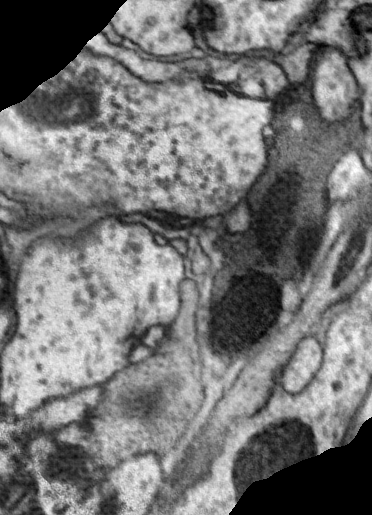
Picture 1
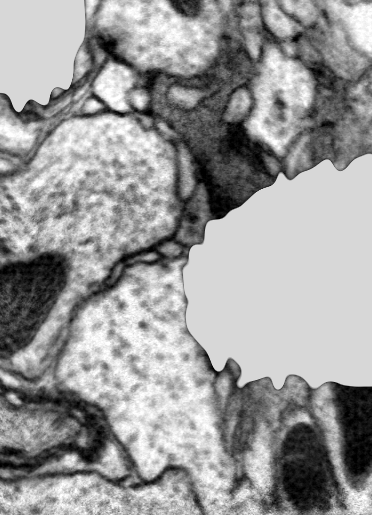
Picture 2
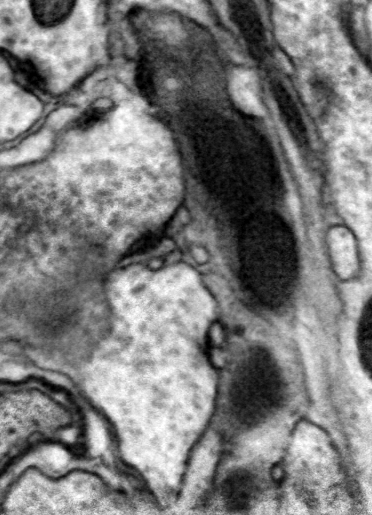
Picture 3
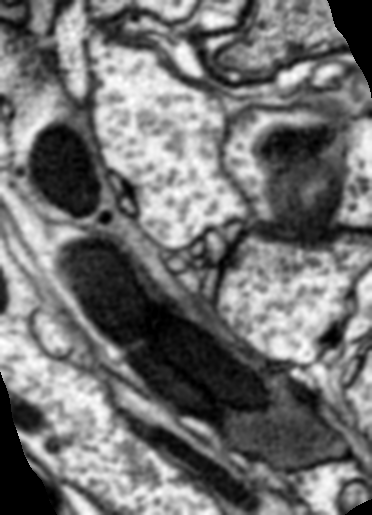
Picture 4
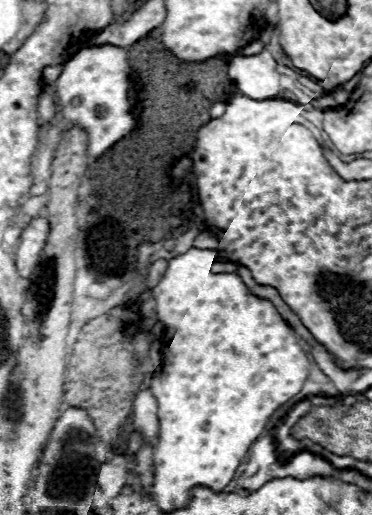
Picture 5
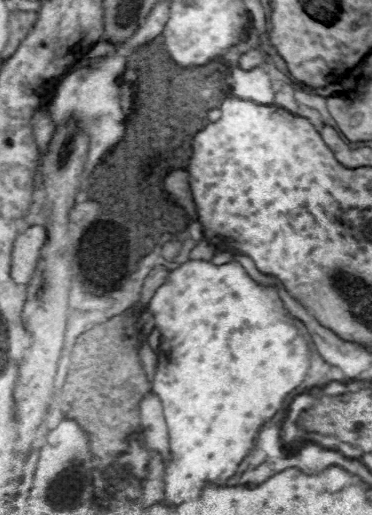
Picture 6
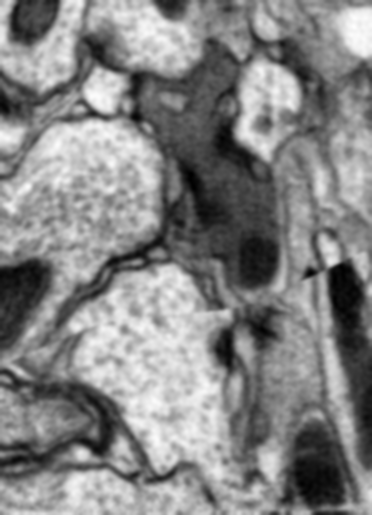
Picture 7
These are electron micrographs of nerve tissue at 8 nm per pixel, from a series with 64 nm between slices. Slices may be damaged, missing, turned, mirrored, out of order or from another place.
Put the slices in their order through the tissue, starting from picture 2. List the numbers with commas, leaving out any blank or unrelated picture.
2, 7, 5, 6, 1, 3, 4

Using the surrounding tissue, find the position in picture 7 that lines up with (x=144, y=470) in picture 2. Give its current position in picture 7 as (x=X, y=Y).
(x=157, y=465)

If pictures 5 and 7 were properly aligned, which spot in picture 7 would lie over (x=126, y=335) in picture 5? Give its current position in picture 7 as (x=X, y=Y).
(x=262, y=339)

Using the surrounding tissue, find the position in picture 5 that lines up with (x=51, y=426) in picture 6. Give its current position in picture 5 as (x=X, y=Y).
(x=55, y=417)

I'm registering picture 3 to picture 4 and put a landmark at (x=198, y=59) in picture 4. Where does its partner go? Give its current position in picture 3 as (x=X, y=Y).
(x=84, y=428)

